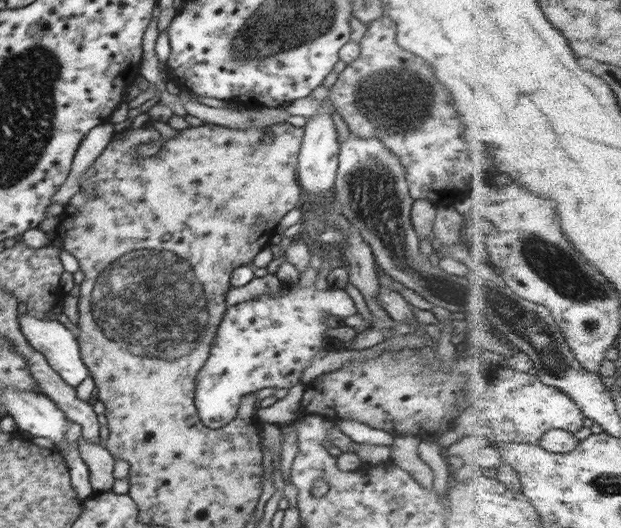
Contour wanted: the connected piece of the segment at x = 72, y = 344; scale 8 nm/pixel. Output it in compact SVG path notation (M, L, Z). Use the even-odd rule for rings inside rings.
M24 309L21 314L18 313L18 323L22 335L31 345L31 348L41 353L47 359L48 364L61 376L65 383L76 388L80 383L83 383L84 379L89 377L90 372L80 357L78 339L75 339L75 335L63 323L51 320L44 321L43 319L32 317Z

